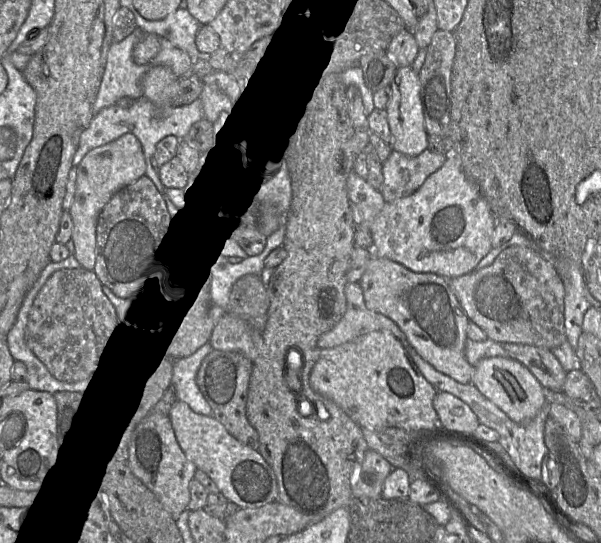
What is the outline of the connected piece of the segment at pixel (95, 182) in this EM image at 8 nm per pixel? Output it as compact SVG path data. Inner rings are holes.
M130 133L89 151L77 166L76 191L70 207L73 222L74 257L80 266L94 271L98 218L110 199L121 189L146 174L145 156L139 140Z

